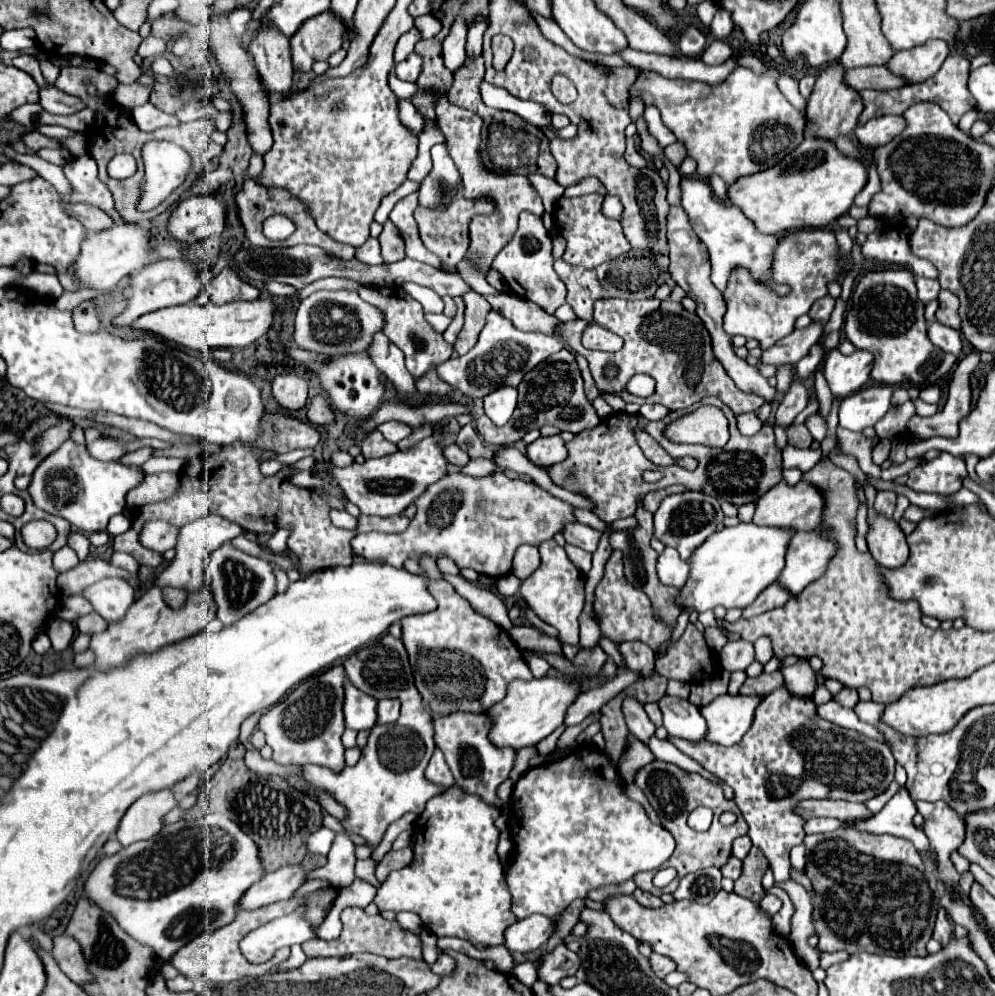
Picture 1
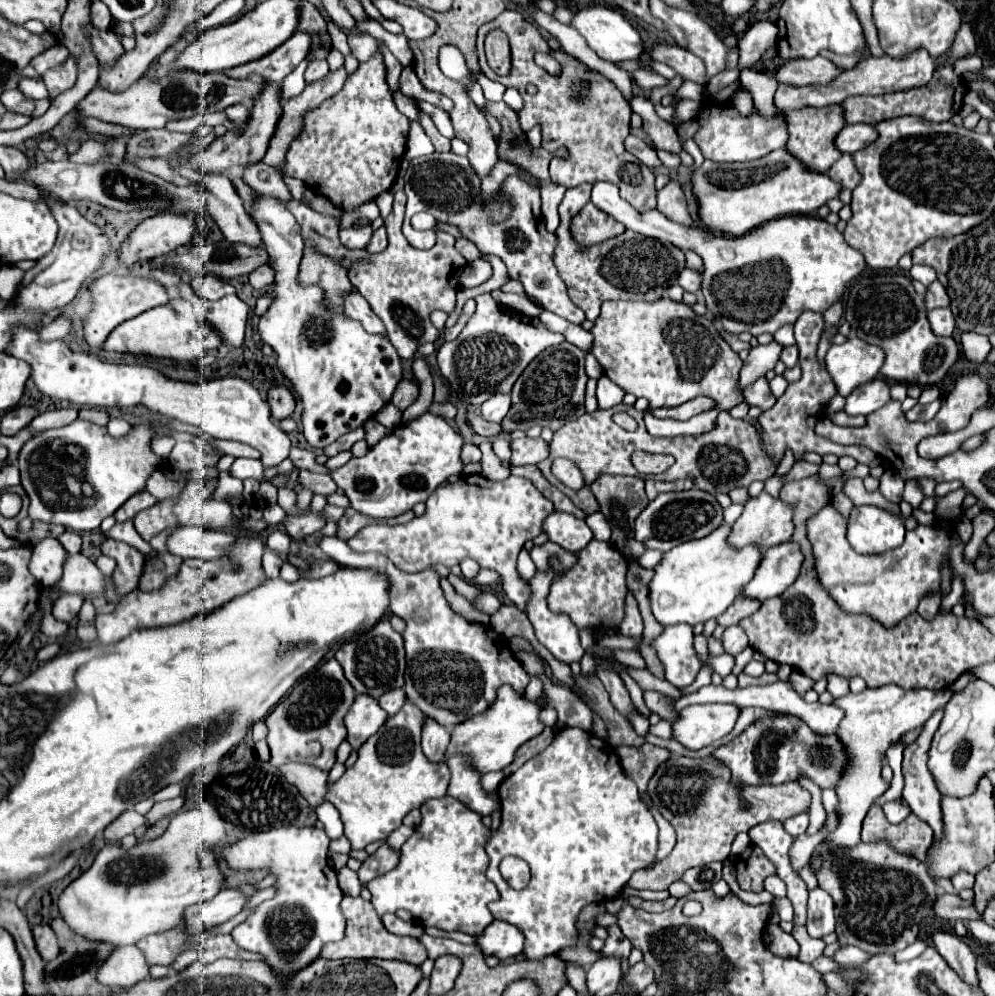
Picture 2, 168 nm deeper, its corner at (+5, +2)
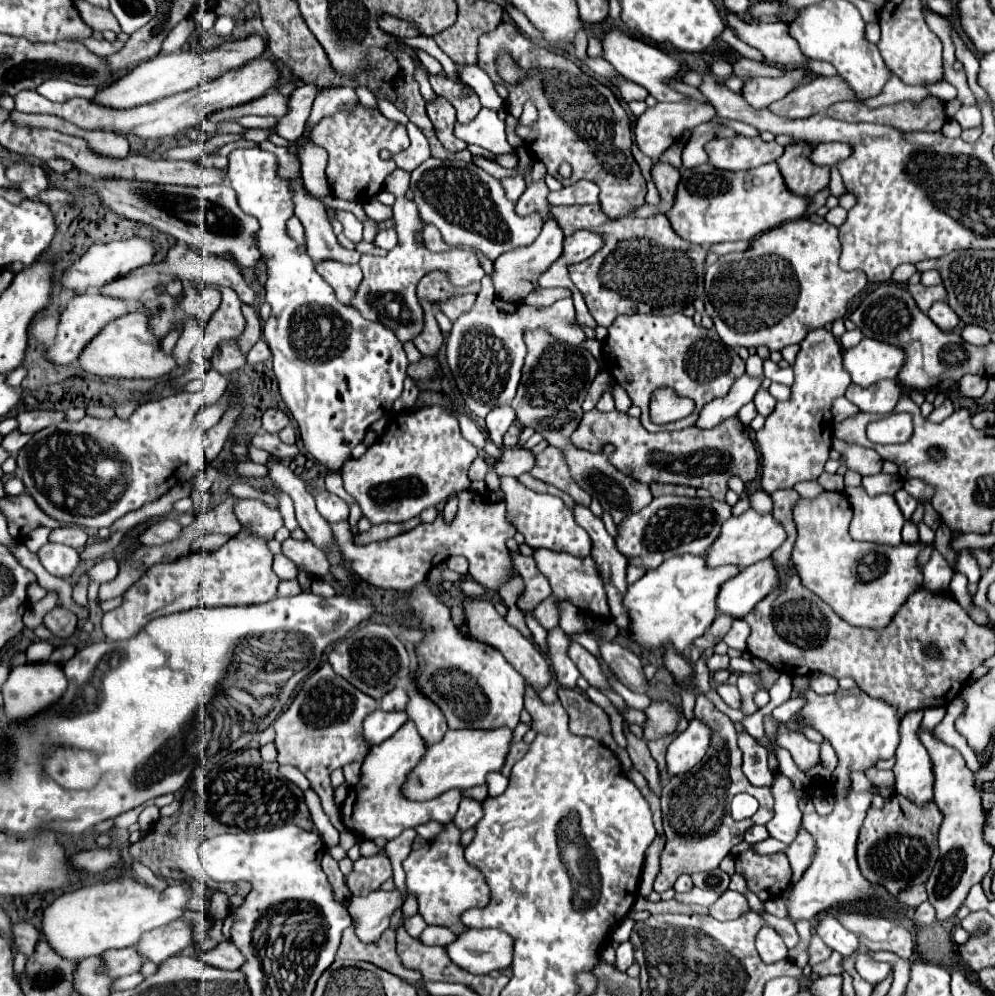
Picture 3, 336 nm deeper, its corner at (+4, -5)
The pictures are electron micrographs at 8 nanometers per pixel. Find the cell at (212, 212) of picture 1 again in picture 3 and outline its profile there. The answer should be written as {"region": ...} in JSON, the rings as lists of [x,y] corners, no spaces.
{"region":[[[133,237],[133,239],[127,239],[127,241],[113,241],[113,243],[105,243],[105,245],[103,243],[91,245],[81,259],[71,263],[63,271],[61,285],[65,289],[75,291],[75,293],[85,293],[89,289],[99,289],[99,287],[127,275],[129,271],[151,263],[155,253],[157,253],[157,243],[153,239],[139,239],[139,237]]]}

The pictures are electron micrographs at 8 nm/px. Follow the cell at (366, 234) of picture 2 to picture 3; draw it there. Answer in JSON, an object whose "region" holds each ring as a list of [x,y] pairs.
{"region":[[[333,209],[333,217],[343,223],[343,233],[345,233],[353,243],[357,243],[357,241],[363,239],[363,225],[361,225],[361,221],[359,221],[353,213],[341,211],[341,209]]]}

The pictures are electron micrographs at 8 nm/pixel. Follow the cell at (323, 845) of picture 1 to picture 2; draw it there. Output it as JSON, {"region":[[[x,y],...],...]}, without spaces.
{"region":[[[282,826],[246,836],[246,840],[222,850],[232,868],[270,868],[272,874],[278,876],[278,894],[272,900],[262,902],[248,920],[238,924],[232,930],[232,938],[240,948],[262,954],[266,962],[274,964],[278,972],[286,972],[286,976],[304,968],[310,960],[316,960],[326,942],[342,940],[346,928],[340,912],[344,894],[336,880],[326,878],[330,872],[326,866],[328,844],[330,838],[322,828]]]}

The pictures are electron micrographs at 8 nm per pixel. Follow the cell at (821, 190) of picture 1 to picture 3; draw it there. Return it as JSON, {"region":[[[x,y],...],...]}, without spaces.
{"region":[[[703,163],[693,169],[681,169],[681,181],[667,217],[681,239],[695,245],[715,245],[723,241],[755,239],[785,221],[803,217],[807,205],[809,199],[801,199],[787,191],[775,163],[741,173],[719,171]]]}

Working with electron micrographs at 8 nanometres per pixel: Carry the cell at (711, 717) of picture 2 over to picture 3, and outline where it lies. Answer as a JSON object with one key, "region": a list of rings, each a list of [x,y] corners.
{"region":[[[693,719],[689,727],[683,733],[679,733],[667,749],[667,765],[665,765],[667,775],[669,777],[683,775],[693,765],[697,765],[707,753],[709,737],[711,737],[709,727]]]}

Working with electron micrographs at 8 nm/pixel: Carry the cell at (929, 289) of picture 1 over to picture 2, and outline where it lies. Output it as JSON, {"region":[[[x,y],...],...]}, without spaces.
{"region":[[[914,264],[910,268],[910,278],[914,278],[914,280],[922,282],[924,286],[928,286],[928,284],[932,284],[936,280],[936,272],[930,266],[918,266],[918,264]]]}

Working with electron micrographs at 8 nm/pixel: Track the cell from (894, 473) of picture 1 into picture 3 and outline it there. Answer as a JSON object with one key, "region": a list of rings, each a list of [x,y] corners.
{"region":[[[825,329],[811,331],[811,335],[803,339],[793,365],[795,383],[791,387],[791,401],[777,403],[763,429],[755,433],[755,443],[761,453],[761,487],[765,493],[771,495],[779,489],[791,489],[799,481],[815,481],[823,473],[833,435],[831,403],[841,397],[851,383],[851,377],[843,367],[841,351],[841,343]]]}

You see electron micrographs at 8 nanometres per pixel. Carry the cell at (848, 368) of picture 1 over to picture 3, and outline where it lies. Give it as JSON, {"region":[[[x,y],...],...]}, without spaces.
{"region":[[[863,337],[859,345],[843,353],[843,365],[851,373],[851,381],[869,387],[879,379],[897,379],[907,353],[891,343]]]}

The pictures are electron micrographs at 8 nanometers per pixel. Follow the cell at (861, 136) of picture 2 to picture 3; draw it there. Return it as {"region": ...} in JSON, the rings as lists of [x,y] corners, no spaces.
{"region":[[[821,143],[815,145],[811,151],[811,161],[815,165],[837,165],[839,161],[847,159],[847,153],[851,153],[851,147],[847,147],[845,143]]]}

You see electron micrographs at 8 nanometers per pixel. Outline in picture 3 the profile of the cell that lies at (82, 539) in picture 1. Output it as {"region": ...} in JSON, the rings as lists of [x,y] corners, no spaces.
{"region":[[[63,525],[63,527],[55,529],[55,531],[51,531],[49,539],[55,541],[55,543],[69,545],[73,549],[83,549],[85,547],[85,541],[87,541],[87,533],[79,525]]]}

